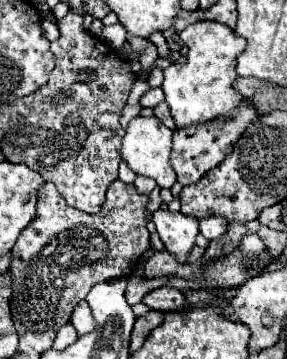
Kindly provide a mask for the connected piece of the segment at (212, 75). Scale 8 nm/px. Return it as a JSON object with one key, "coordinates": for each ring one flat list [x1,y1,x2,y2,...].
{"coordinates":[[198,21,194,25,188,25,184,31,180,31,180,39,188,47,186,63,170,65,168,69,164,69,164,83,162,83,162,91,166,95,166,103,170,105,170,113,176,121,176,127,188,127,188,125,204,123,204,121,210,121,216,117,228,117,232,113,232,109,242,101,242,95,238,95,238,91,234,91,232,83,238,77,234,63,236,63,238,55,244,51,246,39,238,37,234,29,230,29,228,25,222,25,218,21]]}

